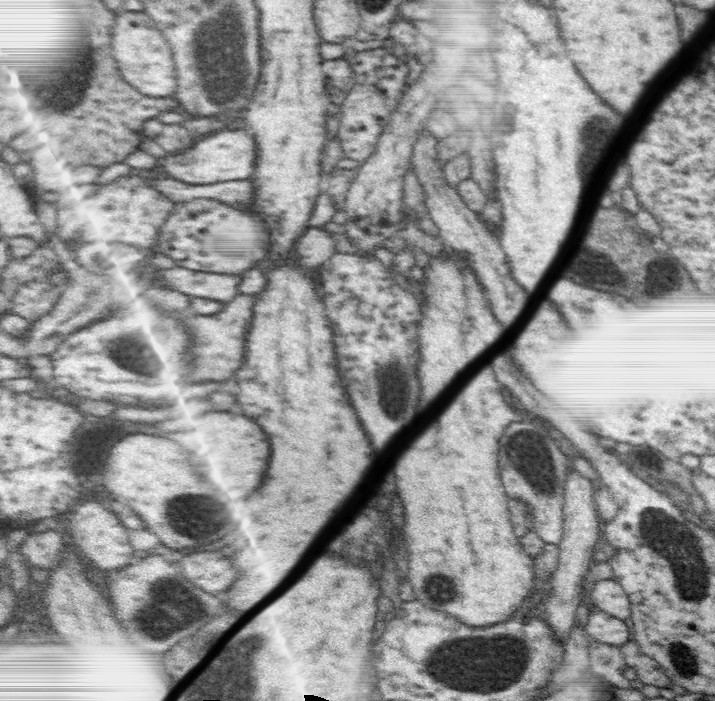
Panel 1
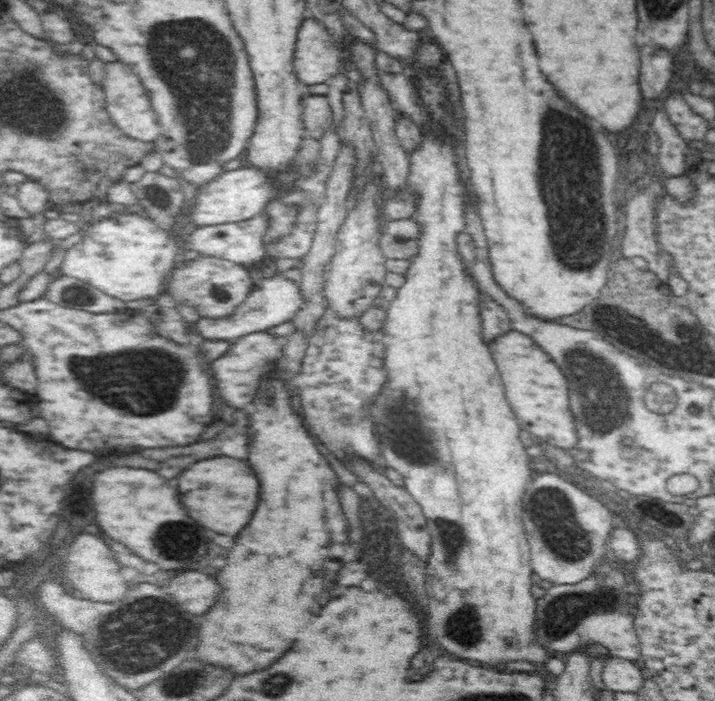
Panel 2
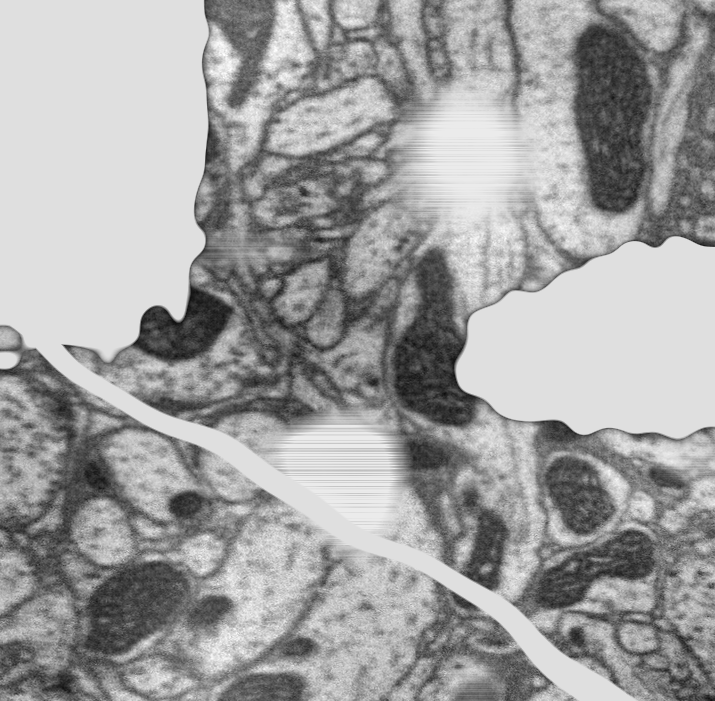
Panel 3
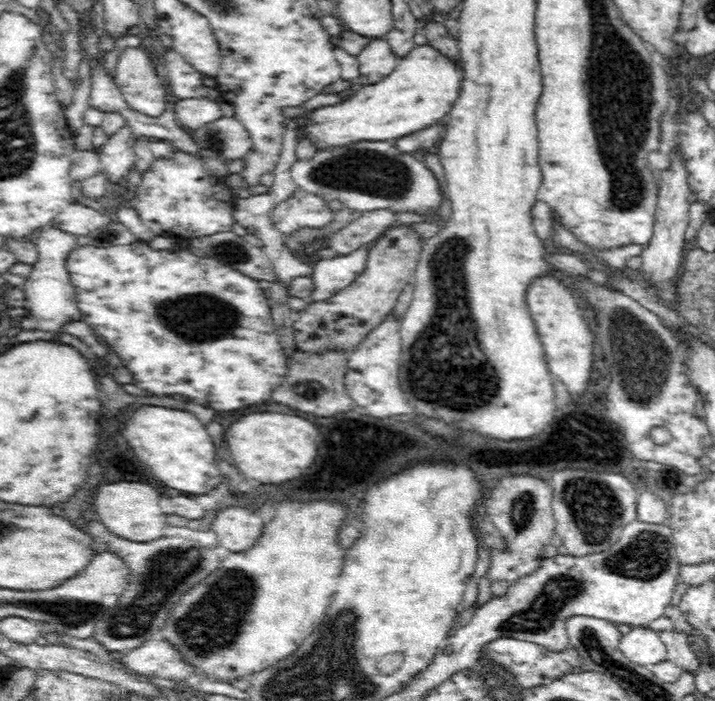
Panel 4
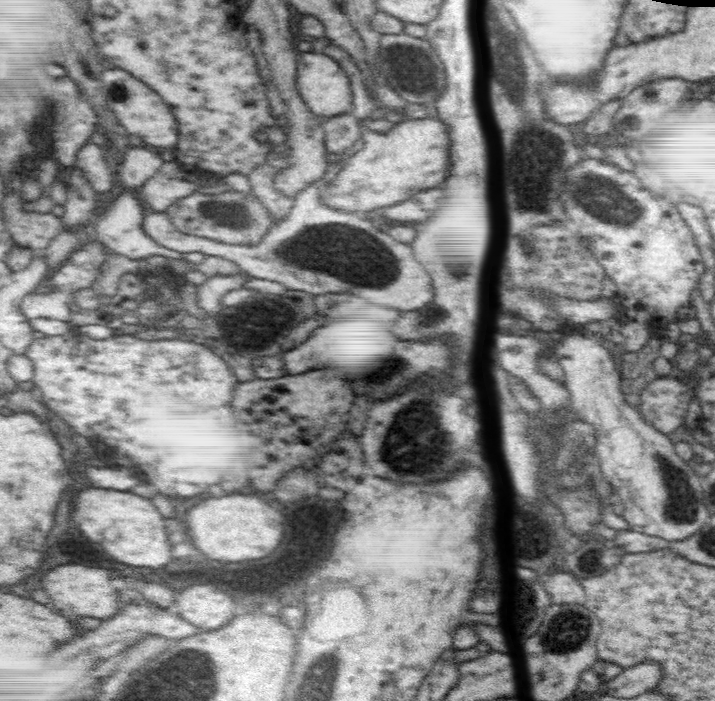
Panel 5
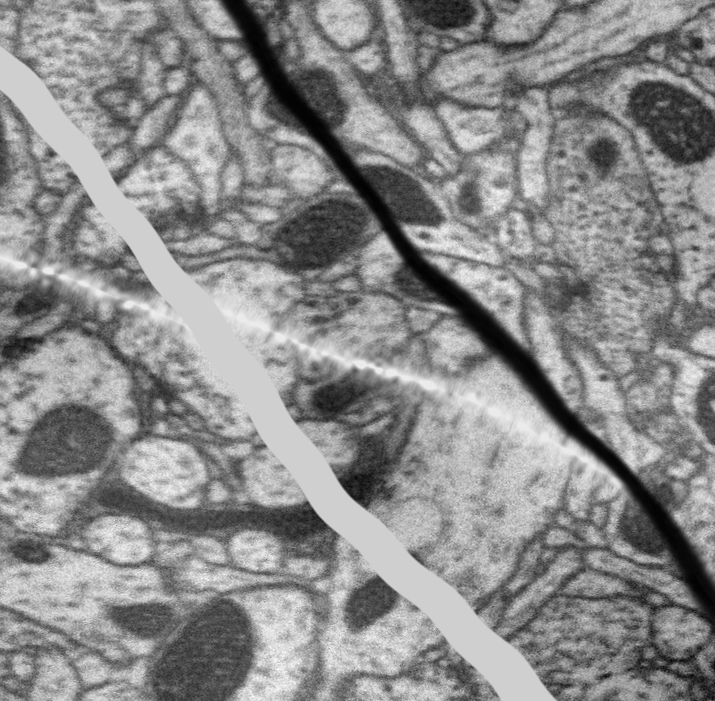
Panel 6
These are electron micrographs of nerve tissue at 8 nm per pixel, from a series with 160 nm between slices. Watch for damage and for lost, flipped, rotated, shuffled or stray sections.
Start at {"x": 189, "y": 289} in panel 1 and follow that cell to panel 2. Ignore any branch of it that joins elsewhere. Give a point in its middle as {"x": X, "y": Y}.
{"x": 274, "y": 302}

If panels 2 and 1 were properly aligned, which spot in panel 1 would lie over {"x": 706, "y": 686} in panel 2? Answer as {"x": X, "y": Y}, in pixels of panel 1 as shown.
{"x": 696, "y": 646}

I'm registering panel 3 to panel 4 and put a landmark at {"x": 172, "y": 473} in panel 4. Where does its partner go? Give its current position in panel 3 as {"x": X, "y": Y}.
{"x": 151, "y": 495}

